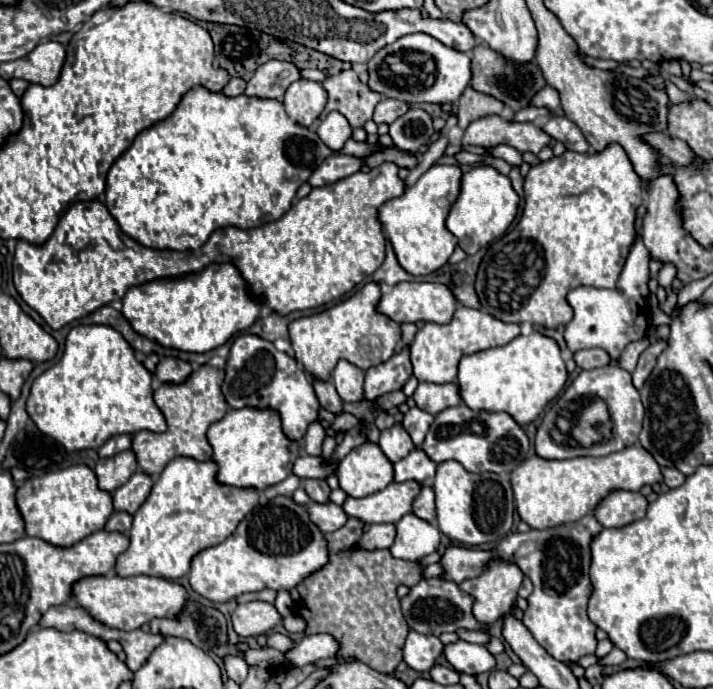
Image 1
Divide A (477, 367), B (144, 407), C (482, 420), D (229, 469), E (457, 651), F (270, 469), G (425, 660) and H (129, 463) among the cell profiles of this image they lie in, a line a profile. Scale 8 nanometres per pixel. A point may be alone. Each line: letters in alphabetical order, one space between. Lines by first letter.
A
B
C
D F
E
G
H

